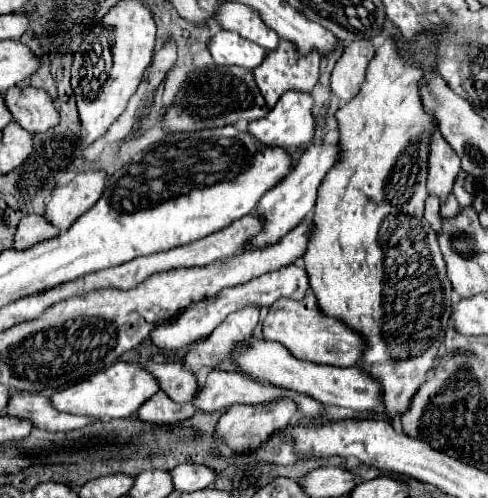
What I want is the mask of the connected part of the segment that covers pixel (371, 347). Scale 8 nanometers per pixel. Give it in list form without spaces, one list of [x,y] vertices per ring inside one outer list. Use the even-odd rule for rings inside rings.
[[[421,34],[417,46],[411,46],[409,50],[407,58],[399,56],[395,42],[387,38],[369,62],[359,96],[337,110],[339,162],[327,172],[319,186],[313,214],[315,230],[311,232],[311,242],[305,252],[309,286],[319,298],[321,310],[327,316],[343,320],[367,338],[365,356],[357,366],[383,384],[385,412],[389,418],[407,410],[411,396],[435,366],[453,306],[453,286],[445,274],[435,230],[423,218],[423,202],[427,198],[427,134],[437,126],[433,116],[423,110],[417,82],[435,66],[433,36]]]

